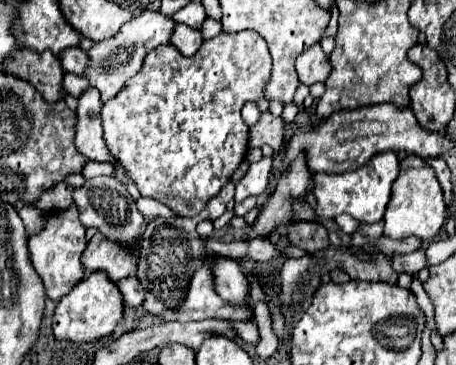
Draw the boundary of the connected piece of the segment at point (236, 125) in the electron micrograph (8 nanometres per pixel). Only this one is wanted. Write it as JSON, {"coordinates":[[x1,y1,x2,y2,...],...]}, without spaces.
{"coordinates":[[241,31,241,33,221,33,213,39,207,39,207,45,203,45,193,57,185,57,179,49,175,49,173,45,161,45,157,49,153,49,145,61,141,71,125,83,125,87,121,89,121,93,113,99,109,99,107,103,103,103,101,109,101,119,103,119,103,131,105,131,105,141,107,147,111,151,111,155,115,159,119,159,123,163,123,167,129,171,131,179,137,183,137,189,143,197,151,197,157,199,161,203,165,203,167,207,171,207,177,215,181,217,195,217,209,199,213,199,231,179,231,175,235,173,235,169,243,163,245,155,247,155,247,143,249,143,249,127,245,123,245,119,241,117,241,109,247,101,257,101,257,99,265,99,265,83,269,83,271,77,271,55,269,49,265,45,265,41,259,37,259,33,253,31]]}

